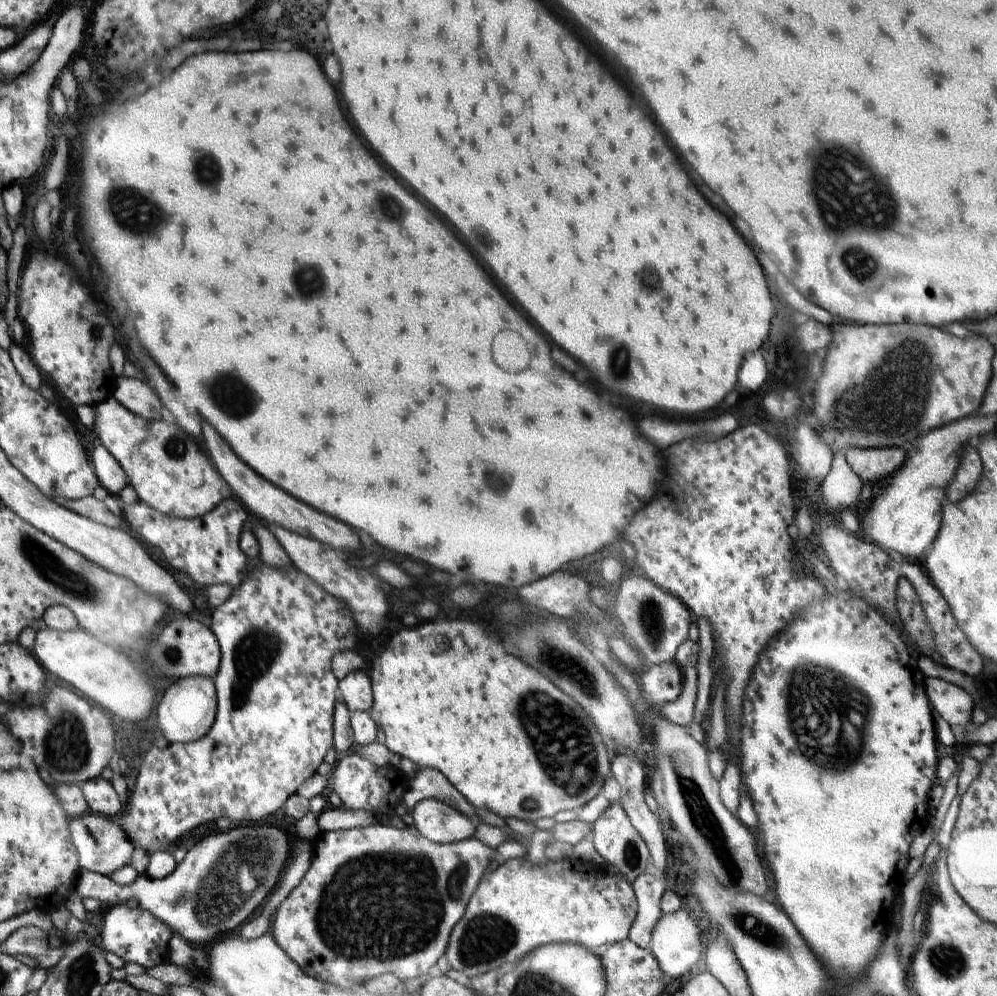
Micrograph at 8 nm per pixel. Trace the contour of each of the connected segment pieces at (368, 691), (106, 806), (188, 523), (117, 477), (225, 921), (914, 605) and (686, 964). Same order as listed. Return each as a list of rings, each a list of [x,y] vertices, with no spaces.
[[[365,670],[350,672],[339,680],[338,687],[344,704],[350,712],[370,712],[373,703],[373,690],[370,677]]]
[[[103,777],[93,778],[77,785],[82,790],[92,813],[114,818],[123,810],[122,799],[114,790],[112,782],[106,781]]]
[[[237,498],[224,500],[214,510],[195,519],[166,516],[140,500],[124,506],[121,512],[145,542],[160,548],[164,558],[176,570],[184,572],[202,586],[220,584],[238,587],[249,572],[248,558],[239,547],[239,536],[244,522],[249,521],[250,513]]]
[[[103,446],[94,449],[91,461],[100,485],[109,494],[116,497],[121,490],[124,490],[129,485],[127,474],[122,466]]]
[[[238,824],[230,830],[214,832],[194,844],[187,850],[174,872],[166,878],[152,879],[145,873],[140,873],[130,886],[120,886],[110,877],[82,868],[74,884],[74,891],[81,897],[95,898],[110,907],[120,905],[120,901],[136,900],[137,906],[156,916],[174,935],[178,934],[194,947],[203,947],[216,936],[228,936],[232,930],[236,930],[262,904],[266,895],[275,890],[282,880],[280,876],[284,873],[284,865],[290,856],[290,839],[284,830],[271,825]]]
[[[906,578],[900,579],[896,584],[896,608],[898,609],[898,618],[900,618],[906,634],[912,638],[916,652],[940,666],[940,658],[934,652],[934,638],[928,628],[922,604],[920,604],[918,594],[914,592],[912,584]]]
[[[678,909],[676,912],[660,916],[660,920],[657,920],[654,928],[652,928],[650,951],[652,956],[656,958],[656,962],[660,964],[660,968],[662,968],[667,980],[678,980],[678,978],[686,976],[696,963],[704,958],[701,935],[696,922],[688,916],[684,909]]]

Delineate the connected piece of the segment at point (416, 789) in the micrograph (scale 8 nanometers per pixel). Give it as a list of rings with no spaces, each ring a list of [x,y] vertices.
[[[424,768],[410,779],[408,790],[404,792],[403,796],[407,813],[412,814],[414,805],[426,798],[436,799],[450,805],[451,808],[455,808],[458,812],[464,814],[476,827],[481,824],[480,818],[474,810],[475,806],[472,806],[462,796],[462,793],[458,792],[454,785],[448,782],[447,778],[434,768]]]

